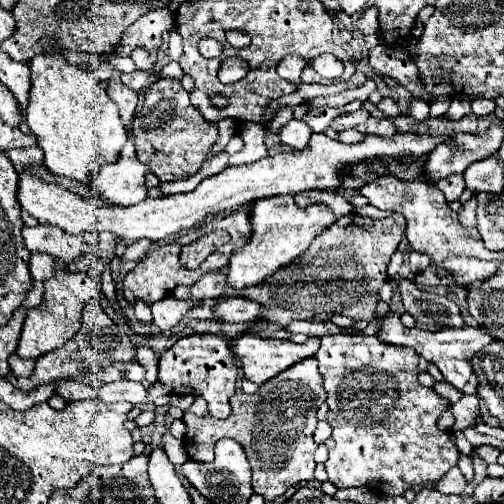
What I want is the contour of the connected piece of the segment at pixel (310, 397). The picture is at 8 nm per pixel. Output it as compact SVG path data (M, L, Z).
M308 357L260 385L254 395L248 395L238 389L230 397L232 413L224 421L212 419L206 409L206 401L202 397L196 397L182 417L182 421L186 423L184 447L190 459L208 463L214 459L214 443L220 437L230 437L238 441L244 447L252 465L254 493L262 495L266 501L274 501L290 487L314 479L314 451L318 445L314 443L312 433L318 423L316 411L324 401L326 391L322 387L318 361L316 357Z

